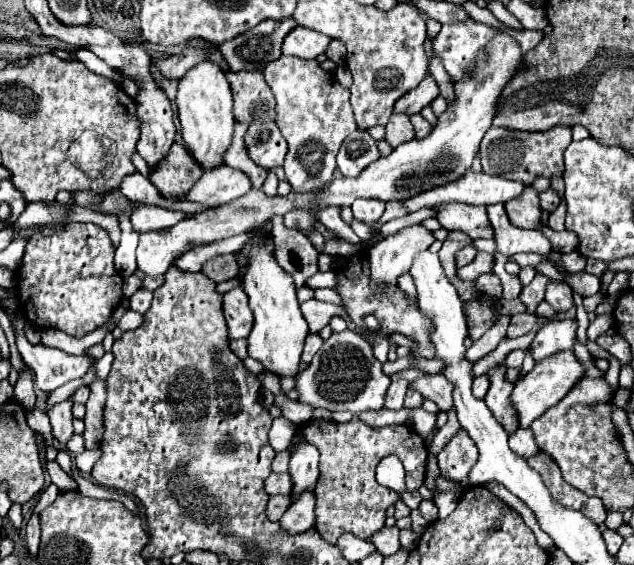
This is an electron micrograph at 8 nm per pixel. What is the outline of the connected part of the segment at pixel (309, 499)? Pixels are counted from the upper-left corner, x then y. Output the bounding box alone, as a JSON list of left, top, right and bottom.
[279,490,315,532]

